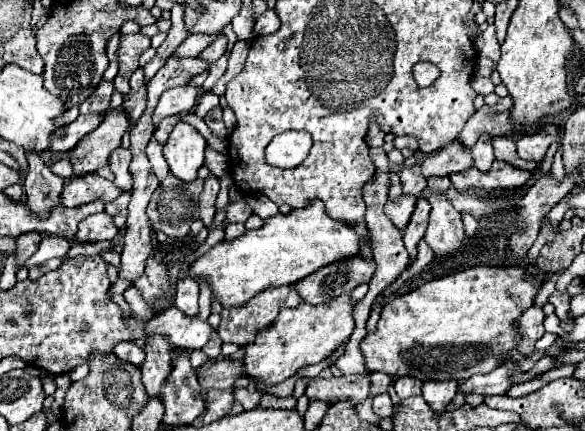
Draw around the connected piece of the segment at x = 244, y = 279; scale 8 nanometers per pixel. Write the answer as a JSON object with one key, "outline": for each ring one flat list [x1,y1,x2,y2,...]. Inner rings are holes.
{"outline":[[312,202,308,208,292,210,288,216,276,214,264,220,262,228,246,230,230,242,218,242,210,252,196,258,188,272,194,278,208,280,212,300,224,308,238,308,268,286,294,284,318,268,354,254,360,254,356,232,342,222,330,220,322,202]]}

